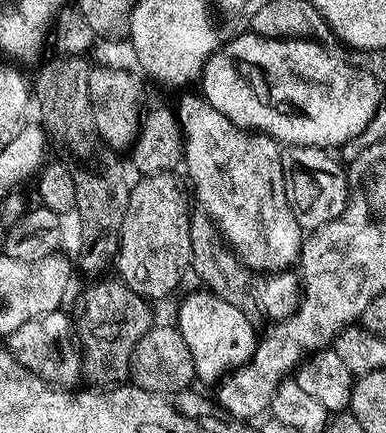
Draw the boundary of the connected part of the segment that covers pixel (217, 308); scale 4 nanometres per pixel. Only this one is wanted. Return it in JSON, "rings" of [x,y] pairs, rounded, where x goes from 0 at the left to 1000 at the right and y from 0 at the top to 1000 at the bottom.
{"rings":[[[513,667],[505,681],[487,684],[464,704],[456,753],[497,815],[497,843],[516,887],[562,887],[637,845],[655,827],[674,781],[671,767],[658,767],[661,748],[622,723],[611,704],[591,704],[591,695],[531,667]]]}

